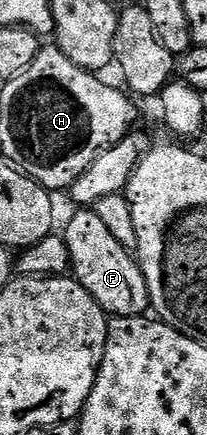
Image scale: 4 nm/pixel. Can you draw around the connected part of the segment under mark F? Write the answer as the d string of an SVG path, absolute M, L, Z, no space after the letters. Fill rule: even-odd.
M80 208L62 231L66 248L70 252L71 269L74 277L92 299L109 315L118 318L134 318L149 309L148 285L140 263L129 251L125 250L106 229L106 224L98 220L95 209ZM76 270L76 271L75 271ZM145 309L145 310L144 310Z

